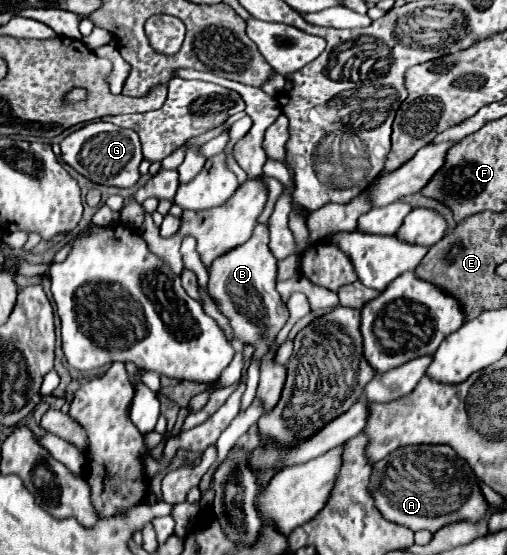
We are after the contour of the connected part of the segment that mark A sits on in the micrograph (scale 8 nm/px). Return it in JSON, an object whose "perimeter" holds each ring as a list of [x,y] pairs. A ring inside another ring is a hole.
{"perimeter":[[[404,446],[390,452],[372,468],[370,494],[374,496],[378,510],[386,520],[414,532],[436,532],[452,520],[476,522],[488,510],[488,502],[478,488],[472,468],[468,468],[464,460],[458,460],[456,452],[448,446]]]}

